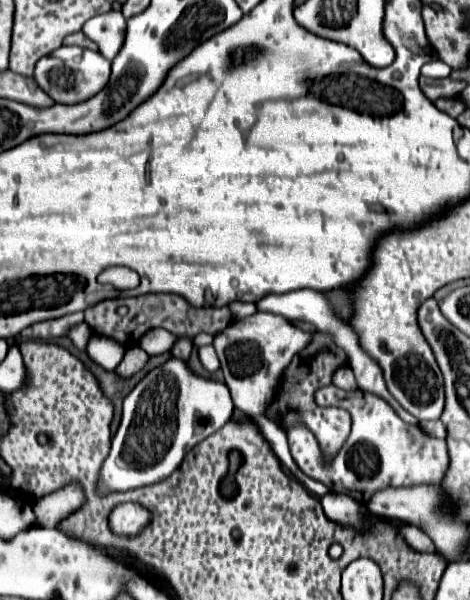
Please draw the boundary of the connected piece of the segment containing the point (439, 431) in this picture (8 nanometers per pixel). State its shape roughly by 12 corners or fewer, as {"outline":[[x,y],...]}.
{"outline":[[422,421],[428,435],[446,437],[446,427],[442,421]]}

